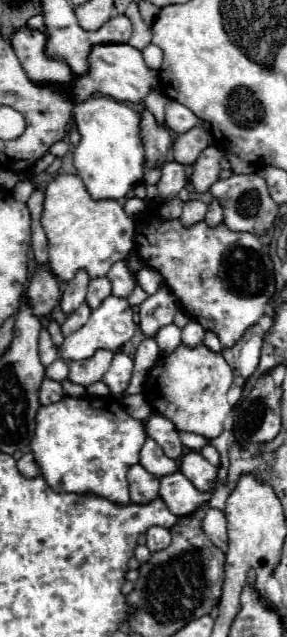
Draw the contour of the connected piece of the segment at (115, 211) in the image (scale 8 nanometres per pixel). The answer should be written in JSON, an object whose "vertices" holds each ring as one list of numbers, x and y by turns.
{"vertices":[[56,175,46,191,44,191,44,209,42,209,42,227,48,237,48,255,50,255,50,271,60,281,72,281,78,269,86,269,88,275,94,277,106,277,110,267,116,261,122,261,128,257,128,253,134,247,134,221,124,213,124,207,118,201,94,201,82,179,78,175]]}

